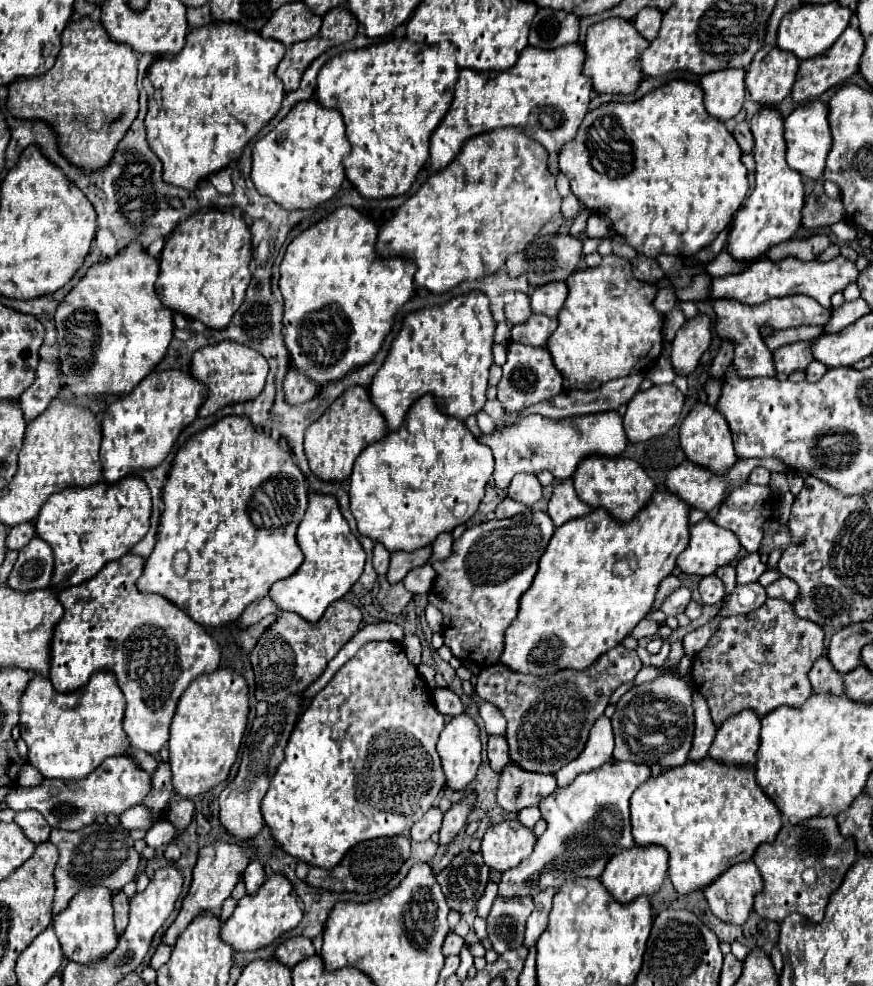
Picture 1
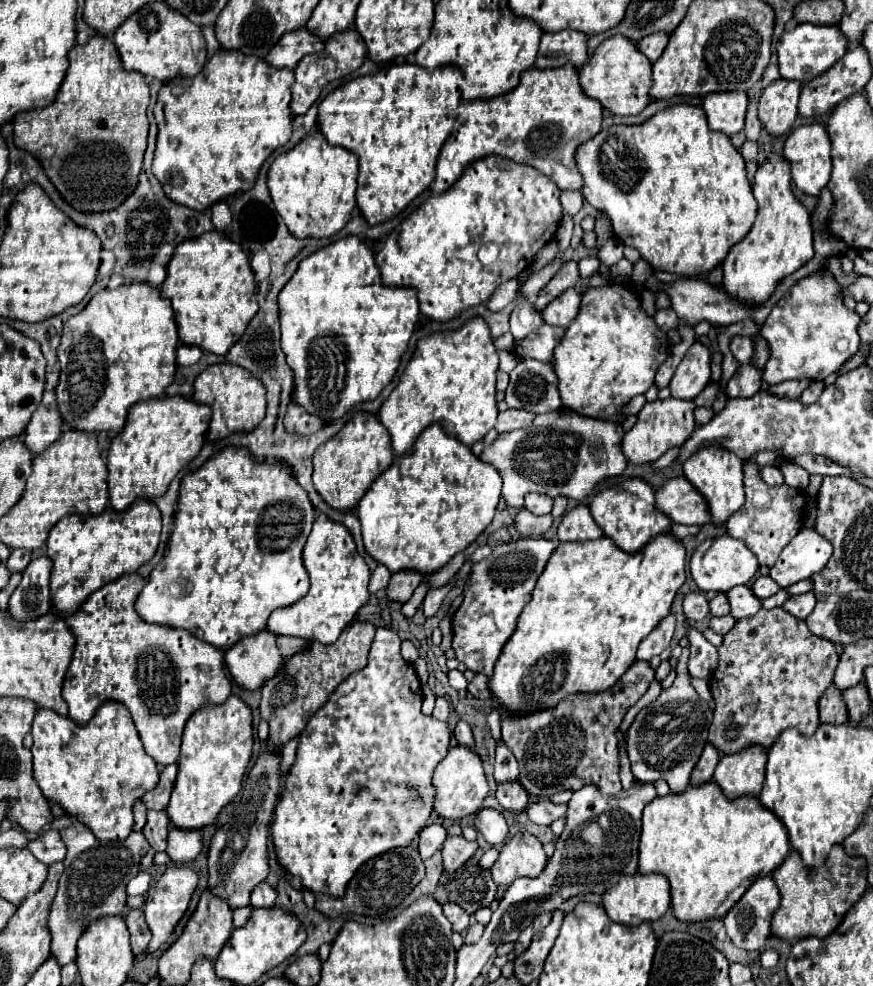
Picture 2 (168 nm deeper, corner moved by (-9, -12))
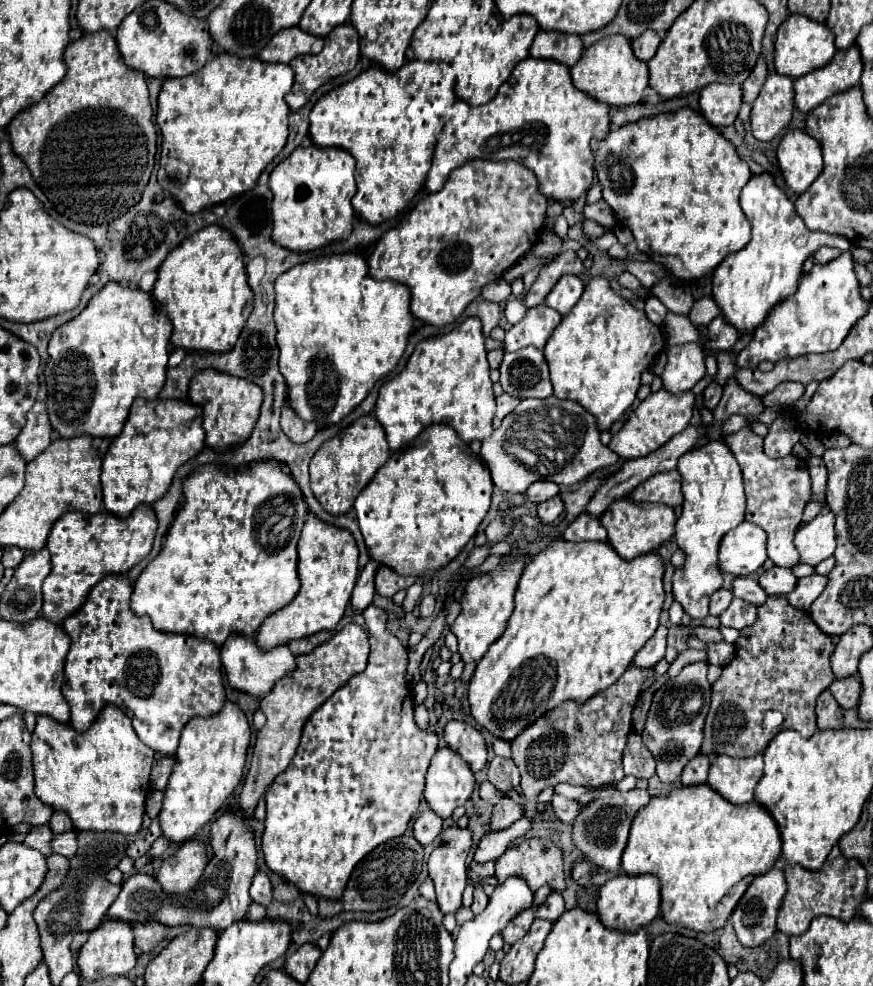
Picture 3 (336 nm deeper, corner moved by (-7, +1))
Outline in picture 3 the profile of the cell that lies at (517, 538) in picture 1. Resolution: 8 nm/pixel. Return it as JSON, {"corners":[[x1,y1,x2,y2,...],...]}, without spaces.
{"corners":[[505,554,505,556,501,556,501,560,493,572,477,574,465,584,463,596,459,600,461,612,455,618,455,622,449,626,449,630,459,640,459,654,465,664,479,662,485,656,485,652,489,650,489,646,505,632,505,624,515,608,515,592,517,592,519,578,525,570,525,558,527,556,523,556,523,554,521,556]]}

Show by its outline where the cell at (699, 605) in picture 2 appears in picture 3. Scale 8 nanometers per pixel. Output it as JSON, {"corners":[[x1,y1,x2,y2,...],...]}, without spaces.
{"corners":[[711,440,679,458,677,470,683,476,683,512,677,520,675,540,687,554,685,564,673,574,673,596,691,618,709,614,709,596,721,588,723,578,717,568,717,550,725,532,743,522,745,492,741,468,723,440]]}

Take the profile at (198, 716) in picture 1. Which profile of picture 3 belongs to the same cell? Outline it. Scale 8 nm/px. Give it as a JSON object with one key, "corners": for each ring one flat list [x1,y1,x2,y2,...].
{"corners":[[225,700,223,708,213,716,195,716,181,730,175,768,165,788,163,808,159,814,163,836,171,842,189,840,213,814,223,806,227,796,241,780,243,764,251,740,251,730,243,710]]}

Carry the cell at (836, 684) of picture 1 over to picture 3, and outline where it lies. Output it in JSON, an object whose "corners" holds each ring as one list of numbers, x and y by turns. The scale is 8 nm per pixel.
{"corners":[[823,690,817,698,817,728,841,728,843,726,843,708,837,704,829,690]]}

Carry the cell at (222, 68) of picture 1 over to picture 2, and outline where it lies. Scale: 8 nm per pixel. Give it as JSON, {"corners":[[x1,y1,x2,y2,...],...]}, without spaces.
{"corners":[[221,49,215,53,203,71,185,85,185,91,175,97,173,107,163,107,163,113,157,117,159,135,153,175,163,185,167,197,179,205,205,211,239,191,247,191,255,183,265,159,291,139,291,85,293,71,279,71,257,57,247,57,237,51]]}

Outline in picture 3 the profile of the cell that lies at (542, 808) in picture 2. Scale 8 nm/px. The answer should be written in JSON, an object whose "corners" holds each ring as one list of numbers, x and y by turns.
{"corners":[[555,794,553,796,553,800,551,800,551,810,553,810,553,814,561,820,561,822,565,822,565,824,571,824,573,822,573,816,577,814,577,808,581,808,575,800,567,800,565,796,561,796,561,794]]}

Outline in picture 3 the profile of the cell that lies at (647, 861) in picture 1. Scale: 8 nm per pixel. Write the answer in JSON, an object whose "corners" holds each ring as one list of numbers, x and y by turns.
{"corners":[[621,872,619,876,607,880,601,890,599,890,599,900,597,900,597,914,607,928,615,928,619,932,633,932,641,926,647,926,657,914,659,914,659,894,661,894,661,884,659,878,653,874,637,874,629,876]]}

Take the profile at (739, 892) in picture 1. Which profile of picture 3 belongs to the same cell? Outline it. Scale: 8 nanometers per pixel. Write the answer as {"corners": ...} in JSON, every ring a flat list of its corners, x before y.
{"corners":[[773,866,769,872,759,874,759,876,749,884,749,888,747,888,745,894,743,894,743,898,739,900,739,904,735,906,735,910,733,910,733,914,731,914,731,922,733,922,737,940,739,940,743,946,761,946,767,938,773,936,773,932,777,930,777,928,775,928,777,910,779,910,779,906,781,906,781,900,783,900,785,892,787,892,787,884,785,884,783,870,781,870,779,866]]}

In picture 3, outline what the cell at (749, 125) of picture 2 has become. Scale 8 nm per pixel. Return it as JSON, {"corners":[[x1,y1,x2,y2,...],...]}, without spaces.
{"corners":[[761,56,757,60,753,72,749,74,747,82,743,84,743,102,747,102,747,104,755,102,755,98,759,96,759,90,761,90,763,82,765,82,765,78,767,78,767,64,765,64,765,58]]}

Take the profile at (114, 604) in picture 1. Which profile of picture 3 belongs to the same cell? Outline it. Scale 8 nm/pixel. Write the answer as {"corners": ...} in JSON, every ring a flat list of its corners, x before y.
{"corners":[[127,574,105,576,93,586,85,604,63,620,63,628,71,638,71,648,64,666,62,694,71,706,71,724,77,730,89,728,97,718,97,712,109,704,109,692,119,694,119,708,133,720,137,736,155,752,173,756,179,742,179,732,193,716,211,716,221,710,225,702,225,688,221,676,219,648,197,636,159,632,153,628,147,616,137,616,129,608,133,584]]}

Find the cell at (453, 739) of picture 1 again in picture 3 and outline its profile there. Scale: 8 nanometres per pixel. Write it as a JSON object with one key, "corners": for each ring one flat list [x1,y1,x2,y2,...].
{"corners":[[449,746,439,748,427,770,425,800,441,818,449,818,457,806,463,806,473,790,475,776,469,764]]}

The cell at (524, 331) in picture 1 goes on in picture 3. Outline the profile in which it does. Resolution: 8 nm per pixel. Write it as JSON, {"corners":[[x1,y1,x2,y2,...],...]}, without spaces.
{"corners":[[541,304,537,308,529,308,525,318,511,326,505,334,505,350,513,352,525,346,535,346,535,348,545,348,551,332,557,328,561,322,559,312,549,308,547,304]]}

